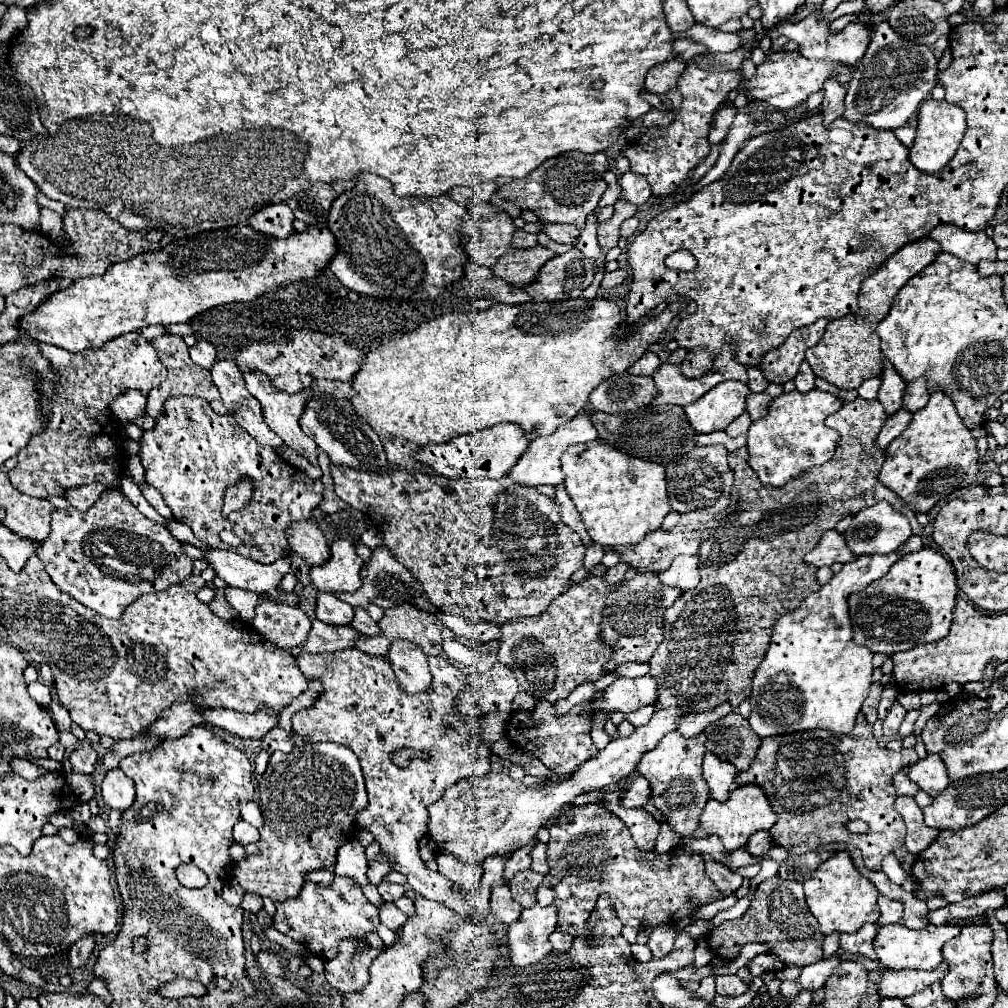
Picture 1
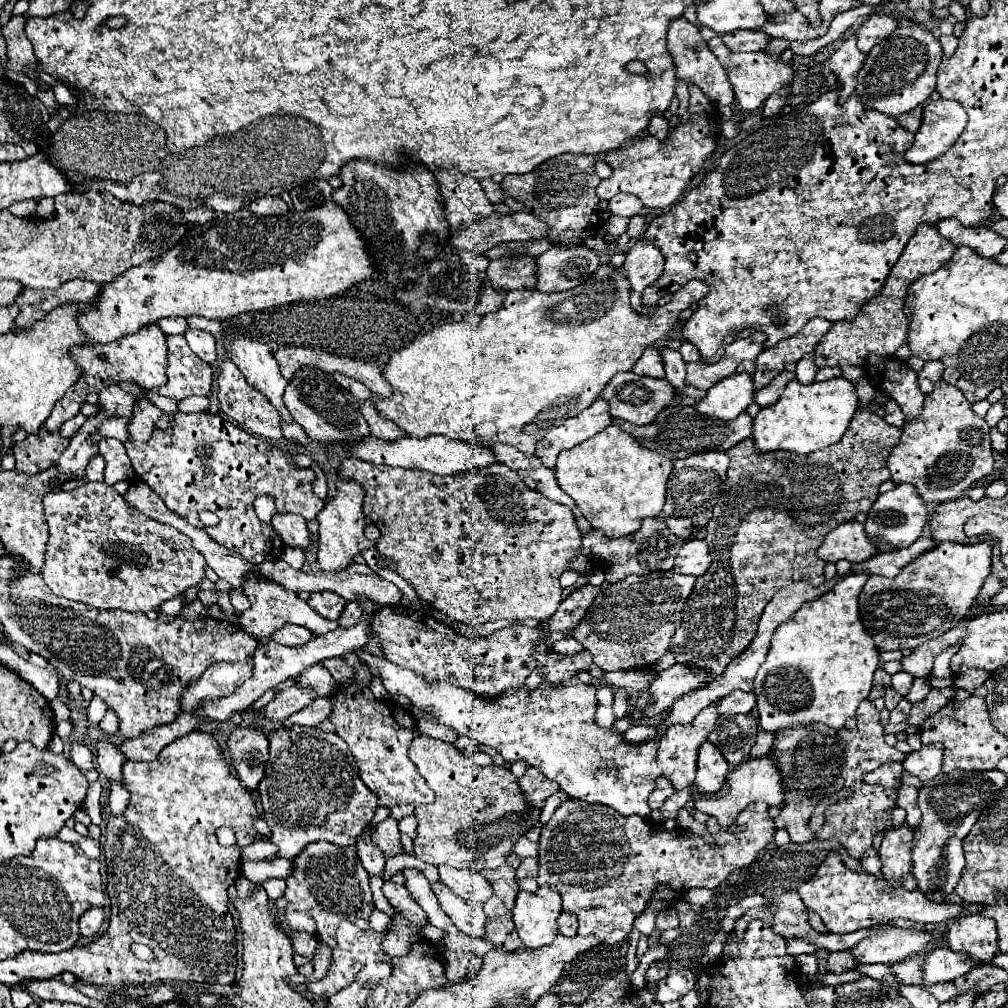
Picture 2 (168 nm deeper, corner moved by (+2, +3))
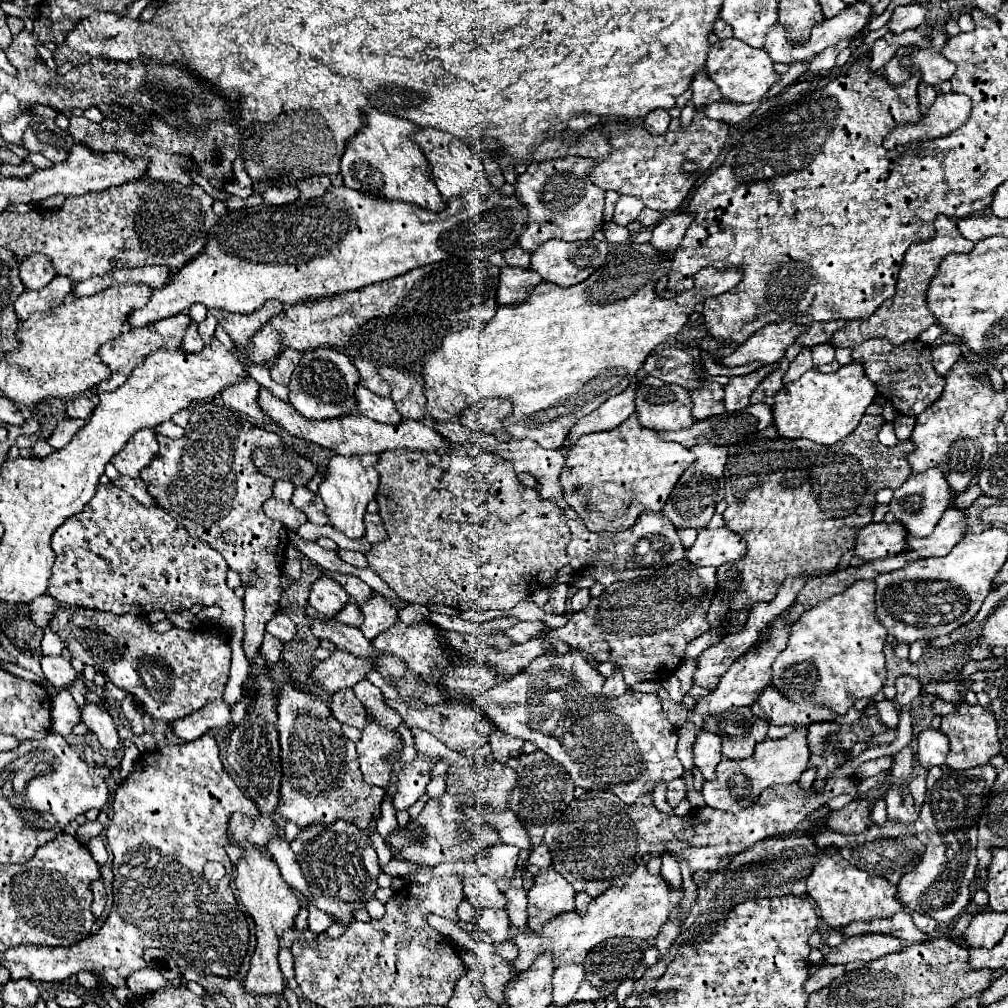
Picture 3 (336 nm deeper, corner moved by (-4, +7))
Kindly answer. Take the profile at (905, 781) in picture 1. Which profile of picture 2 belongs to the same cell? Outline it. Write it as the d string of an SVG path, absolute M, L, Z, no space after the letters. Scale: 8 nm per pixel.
M887 762L887 764L879 766L877 770L865 774L863 780L867 784L879 784L879 786L885 786L885 788L899 788L901 776L903 776L901 762Z

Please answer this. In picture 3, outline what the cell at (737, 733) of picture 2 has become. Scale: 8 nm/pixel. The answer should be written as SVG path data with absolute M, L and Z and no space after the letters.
M733 708L707 716L703 726L705 730L721 736L725 758L741 760L751 756L755 746L767 738L769 722L757 718L751 708Z

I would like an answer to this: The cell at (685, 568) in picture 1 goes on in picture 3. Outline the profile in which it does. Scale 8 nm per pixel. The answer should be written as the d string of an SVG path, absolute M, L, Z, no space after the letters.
M727 526L715 528L715 530L707 528L707 530L699 530L695 544L687 550L687 558L689 558L689 562L695 564L695 566L721 566L721 564L727 564L727 562L737 562L737 560L741 560L741 558L747 554L747 552L745 552L745 544L747 544L747 542L745 542L737 532L729 530Z

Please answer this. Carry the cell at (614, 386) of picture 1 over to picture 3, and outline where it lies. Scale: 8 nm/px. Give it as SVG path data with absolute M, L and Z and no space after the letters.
M653 376L641 378L641 388L637 390L637 414L645 428L685 430L695 422L691 408L693 402L685 388L659 382Z

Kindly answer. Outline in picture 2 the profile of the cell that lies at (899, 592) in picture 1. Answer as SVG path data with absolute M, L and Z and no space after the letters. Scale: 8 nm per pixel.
M941 542L903 566L895 578L873 574L859 594L859 614L879 650L917 648L955 628L969 614L983 580L991 570L989 544Z

